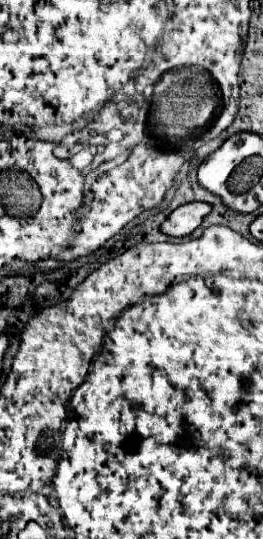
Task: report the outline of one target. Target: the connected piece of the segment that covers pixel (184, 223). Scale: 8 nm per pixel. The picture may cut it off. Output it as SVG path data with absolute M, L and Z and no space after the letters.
M188 202L176 208L160 228L168 236L188 236L200 226L202 218L210 212L212 212L212 206L206 202Z

